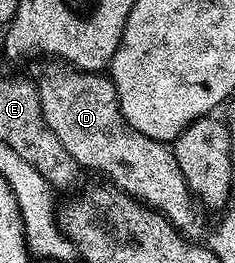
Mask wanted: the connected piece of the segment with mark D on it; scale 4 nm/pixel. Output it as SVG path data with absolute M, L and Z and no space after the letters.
M62 68L59 74L50 74L43 82L37 83L40 96L40 108L44 112L44 120L48 120L48 128L56 132L56 140L68 148L68 152L78 161L83 171L95 170L103 174L105 181L115 190L122 190L129 198L142 203L143 206L162 214L164 219L182 234L189 234L198 220L196 200L180 172L173 149L165 142L157 142L144 132L136 132L128 120L120 112L120 104L116 96L116 88L109 77L102 72L87 72L73 68Z

